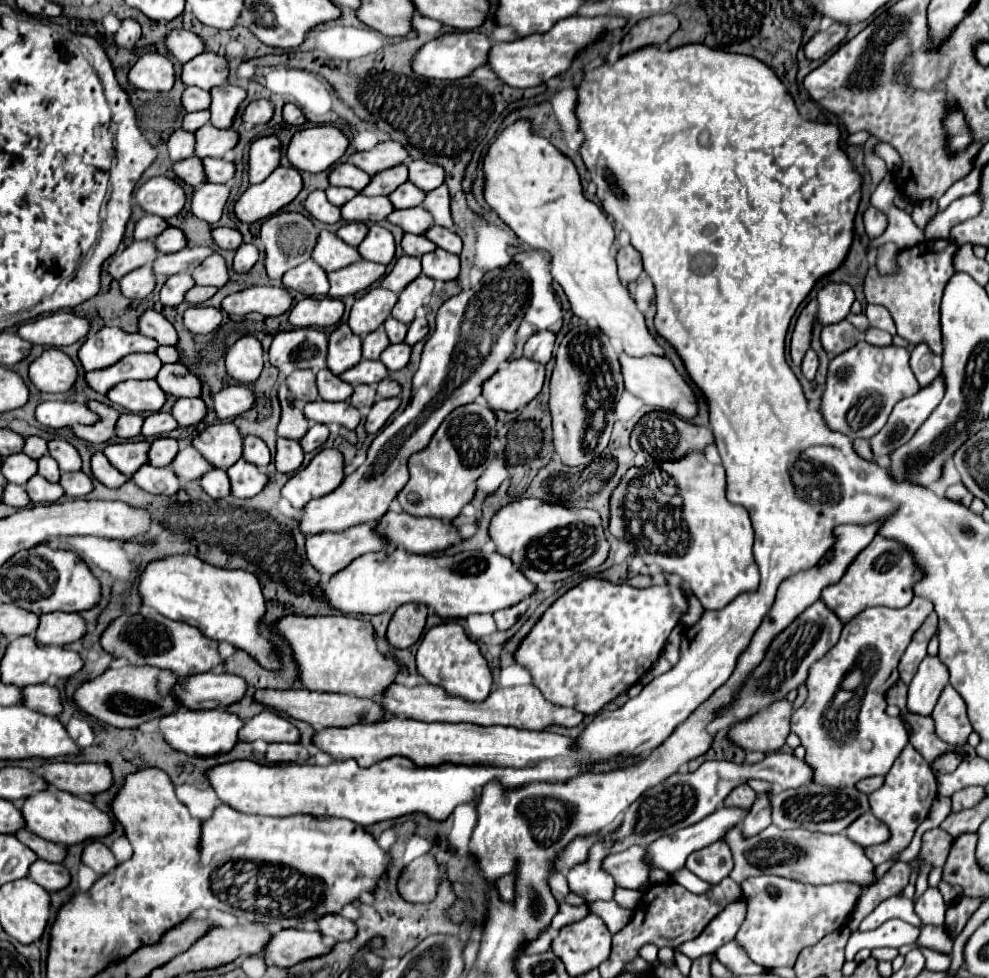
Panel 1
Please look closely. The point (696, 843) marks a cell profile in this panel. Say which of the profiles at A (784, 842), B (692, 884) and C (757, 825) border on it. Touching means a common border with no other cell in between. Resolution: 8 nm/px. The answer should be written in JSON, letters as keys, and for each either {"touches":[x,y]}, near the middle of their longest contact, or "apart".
{"A":{"touches":[730,830]},"B":{"touches":[676,870]},"C":{"touches":[744,818]}}

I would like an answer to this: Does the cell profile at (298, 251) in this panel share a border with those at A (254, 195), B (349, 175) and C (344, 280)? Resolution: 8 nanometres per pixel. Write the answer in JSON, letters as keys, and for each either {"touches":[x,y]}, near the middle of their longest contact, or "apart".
{"A":{"touches":[273,213]},"B":"apart","C":"apart"}

